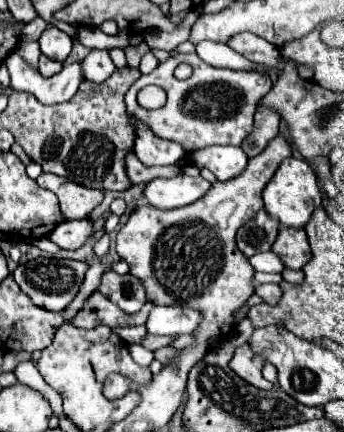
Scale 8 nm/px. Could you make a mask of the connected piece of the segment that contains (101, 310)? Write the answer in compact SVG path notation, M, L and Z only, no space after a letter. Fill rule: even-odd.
M96 291L92 297L88 297L86 307L76 315L72 325L80 327L80 329L94 329L98 325L108 325L108 327L144 325L146 317L154 307L154 303L147 300L140 313L126 315L126 313L122 313L122 309L118 309L118 305L114 305L102 293Z

